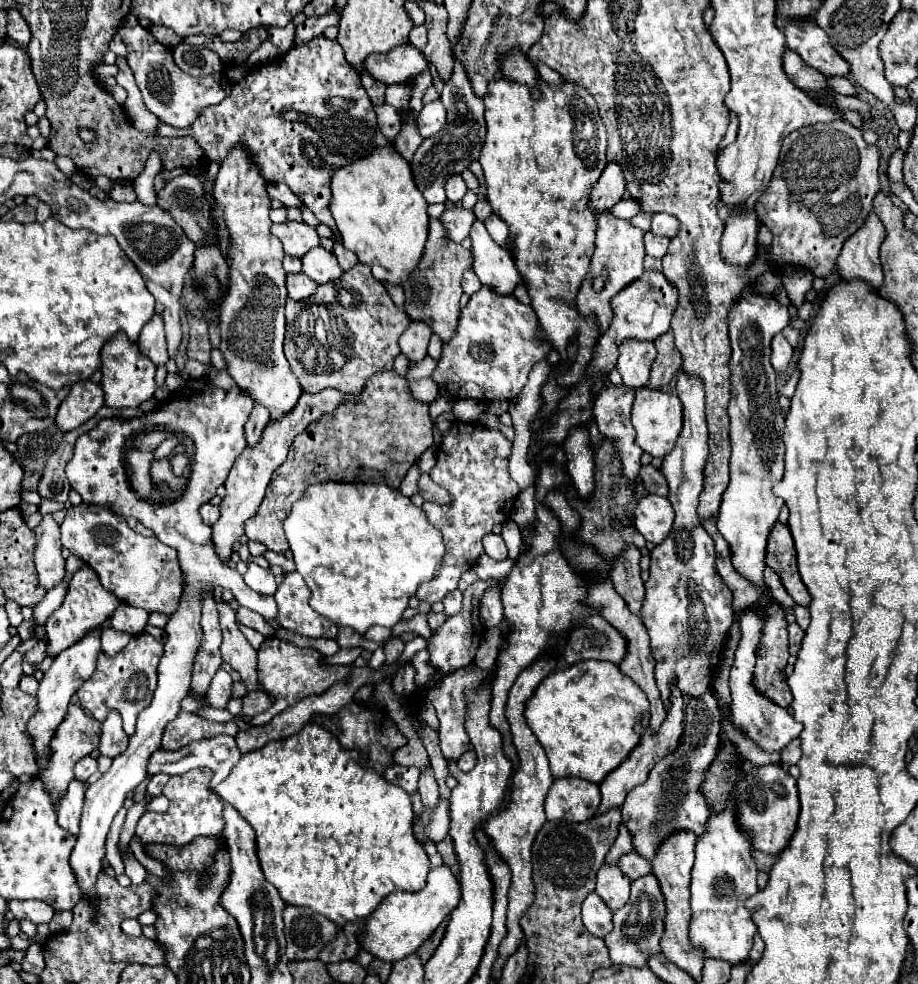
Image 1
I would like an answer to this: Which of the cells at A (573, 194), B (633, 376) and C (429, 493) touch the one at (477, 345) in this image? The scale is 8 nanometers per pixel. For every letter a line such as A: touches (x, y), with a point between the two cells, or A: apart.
A: touches (536, 327)
B: apart
C: apart

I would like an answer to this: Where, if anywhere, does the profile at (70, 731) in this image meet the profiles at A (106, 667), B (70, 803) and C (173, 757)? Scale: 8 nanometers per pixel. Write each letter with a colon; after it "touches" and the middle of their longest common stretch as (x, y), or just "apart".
A: touches (89, 713)
B: touches (65, 791)
C: apart

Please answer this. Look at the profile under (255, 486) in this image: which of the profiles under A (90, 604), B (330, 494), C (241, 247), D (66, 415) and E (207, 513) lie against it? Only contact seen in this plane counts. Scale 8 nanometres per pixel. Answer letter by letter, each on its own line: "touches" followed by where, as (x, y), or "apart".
A: apart
B: apart
C: touches (288, 410)
D: apart
E: touches (218, 517)

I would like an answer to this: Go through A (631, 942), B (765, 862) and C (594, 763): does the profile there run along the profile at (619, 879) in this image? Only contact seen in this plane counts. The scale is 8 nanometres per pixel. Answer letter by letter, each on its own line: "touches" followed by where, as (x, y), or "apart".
A: touches (627, 899)
B: apart
C: apart

